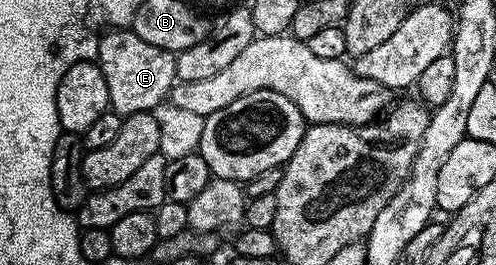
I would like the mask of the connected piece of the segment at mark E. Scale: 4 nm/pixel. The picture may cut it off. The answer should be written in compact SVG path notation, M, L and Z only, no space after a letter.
M114 27L103 32L98 39L96 63L102 69L104 83L108 83L110 109L123 117L157 110L157 105L169 98L176 84L178 72L174 58L175 54L164 47L152 47L152 43L140 39L133 28Z

